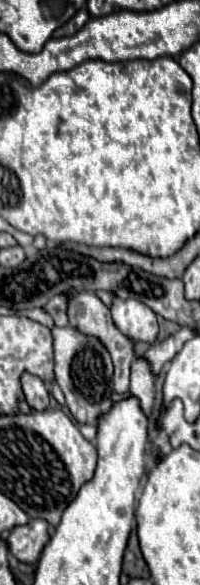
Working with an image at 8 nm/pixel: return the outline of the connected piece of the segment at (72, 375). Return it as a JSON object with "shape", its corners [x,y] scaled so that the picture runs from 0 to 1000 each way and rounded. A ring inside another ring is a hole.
{"shape":[[[270,559],[260,562],[270,576],[270,638],[280,638],[280,655],[300,658],[330,692],[360,706],[360,713],[390,723],[460,723],[480,726],[530,703],[560,696],[560,641],[570,641],[570,624],[550,614],[550,603],[490,579],[460,573],[410,573],[410,566],[370,566],[370,559]]]}

